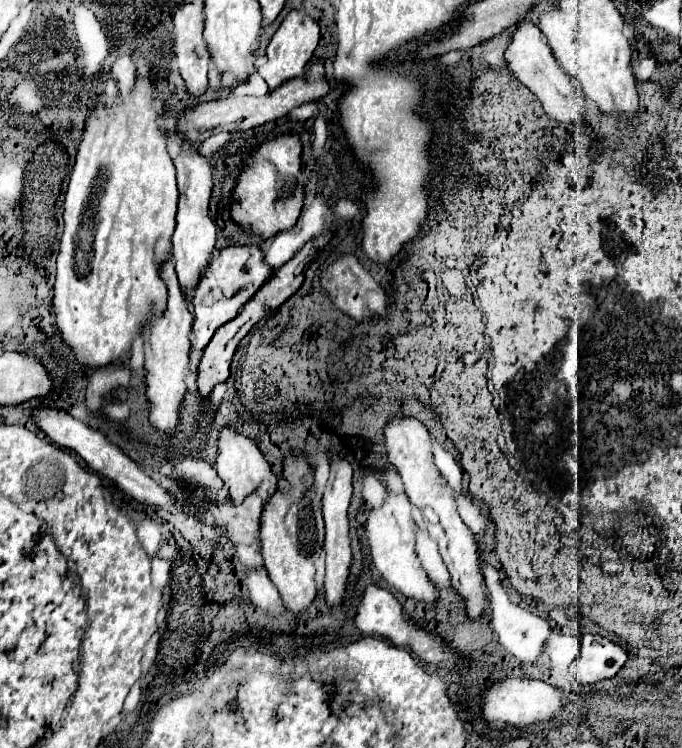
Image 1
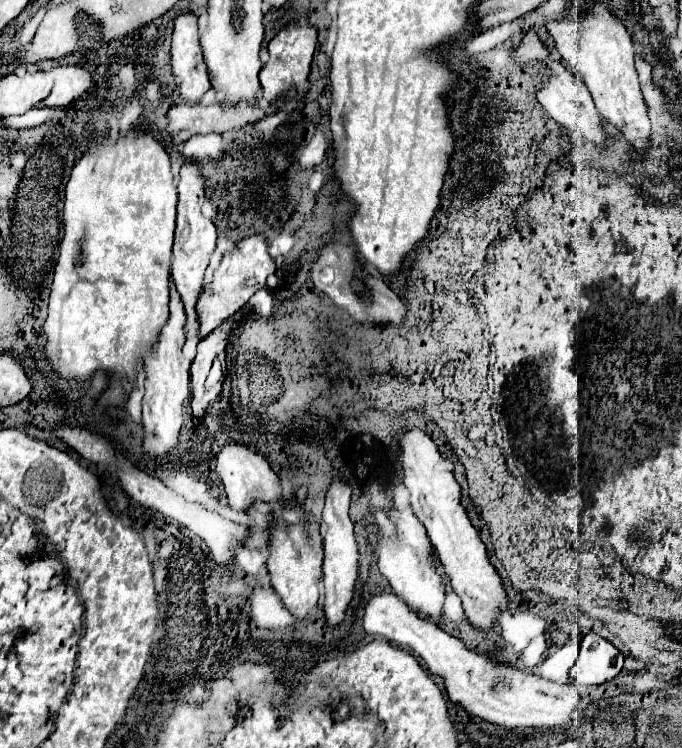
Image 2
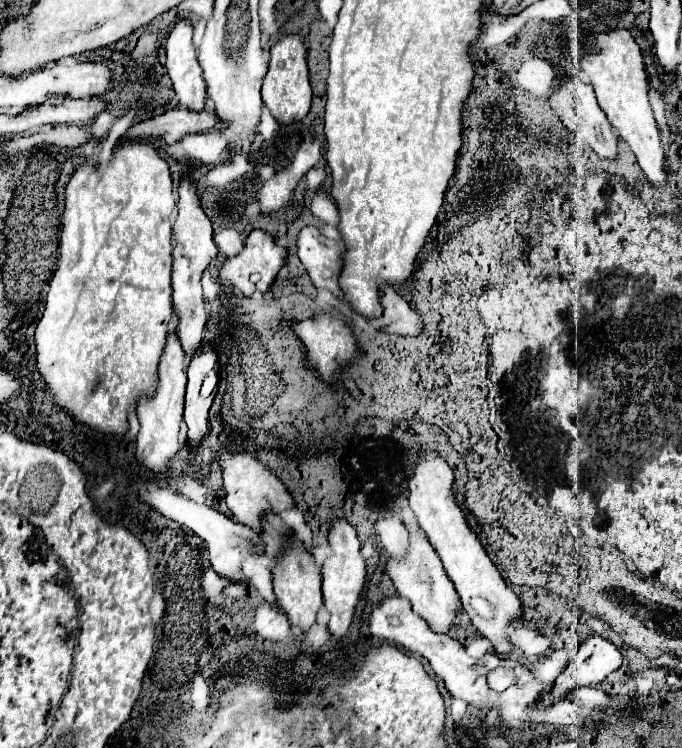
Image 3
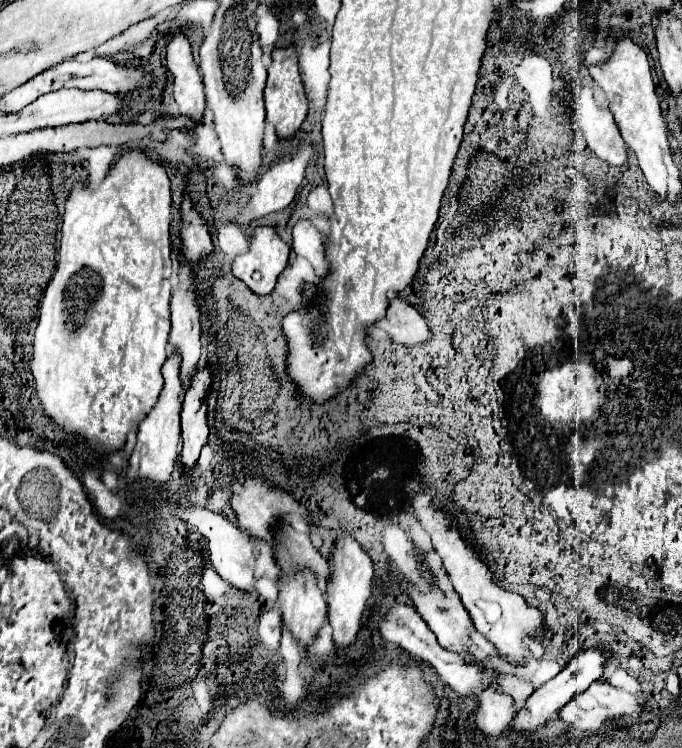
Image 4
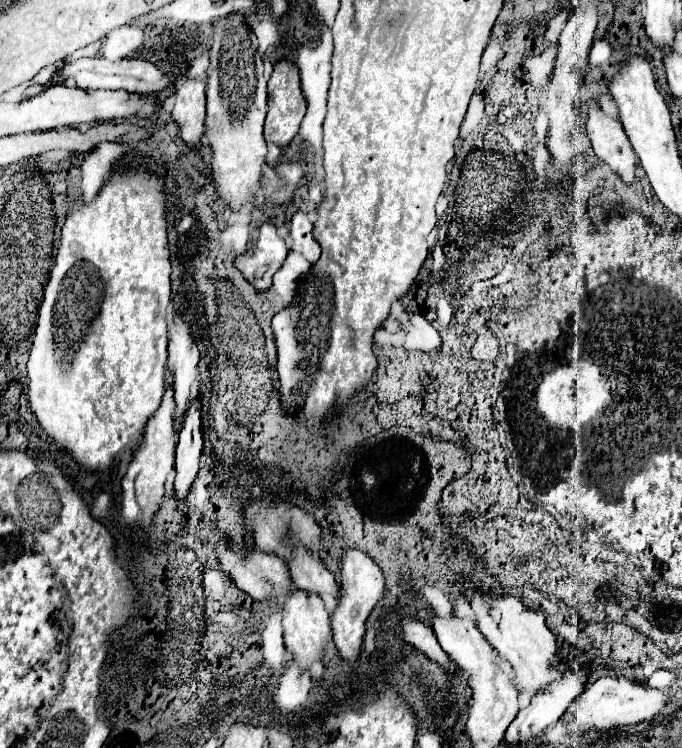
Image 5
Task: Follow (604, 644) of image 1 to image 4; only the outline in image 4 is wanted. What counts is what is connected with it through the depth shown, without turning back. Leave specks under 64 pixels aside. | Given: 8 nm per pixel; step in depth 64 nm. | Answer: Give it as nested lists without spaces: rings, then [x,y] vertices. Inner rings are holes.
[[[602,648],[586,650],[580,656],[576,656],[558,676],[554,676],[552,680],[548,680],[540,688],[536,688],[536,692],[528,698],[528,704],[516,714],[512,730],[514,732],[536,732],[538,728],[546,726],[550,720],[554,720],[558,716],[558,712],[564,708],[564,704],[568,704],[578,692],[586,690],[594,680],[598,680],[602,676],[602,668],[604,668],[606,660],[608,660],[608,654]]]

